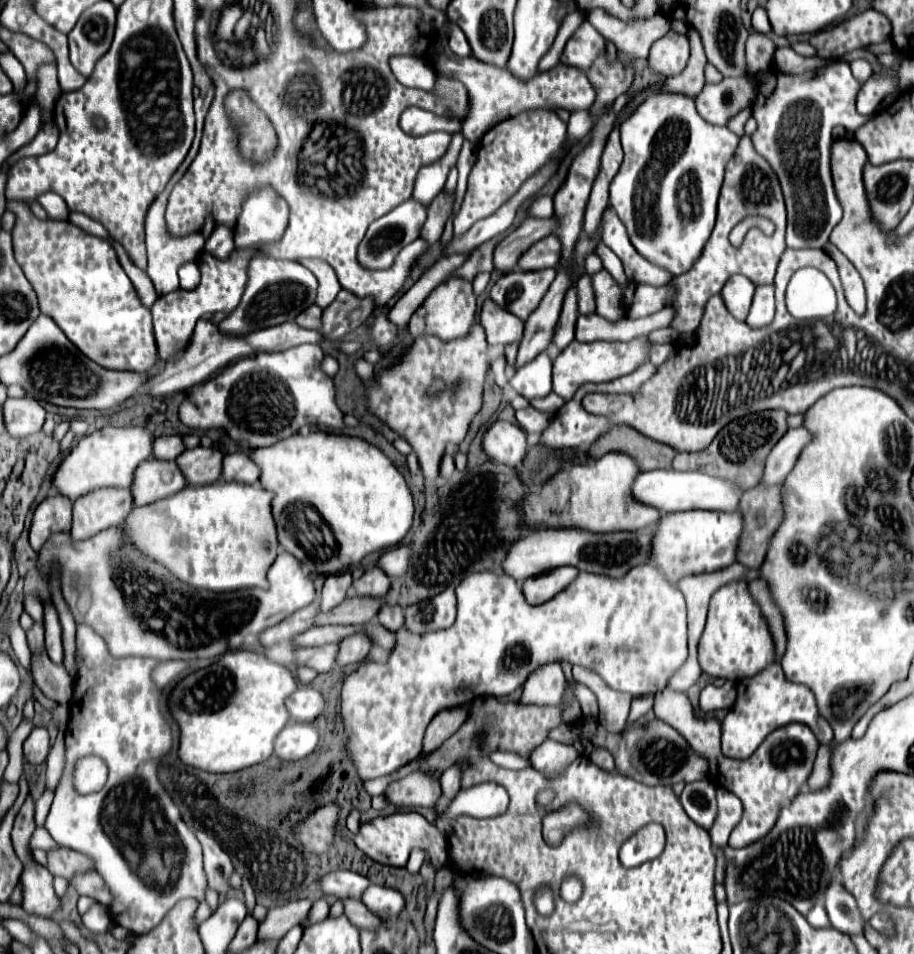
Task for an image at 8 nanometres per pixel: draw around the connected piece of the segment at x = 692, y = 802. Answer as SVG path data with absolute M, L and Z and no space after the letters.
M709 779L687 783L681 793L681 805L685 813L701 827L711 829L717 817L717 789Z

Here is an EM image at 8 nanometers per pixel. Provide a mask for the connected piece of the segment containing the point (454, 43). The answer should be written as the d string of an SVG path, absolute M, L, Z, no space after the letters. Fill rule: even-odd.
M455 23L449 25L449 47L451 47L451 51L453 51L455 55L459 55L459 57L469 57L469 55L471 55L469 43L467 43L463 31L461 31Z

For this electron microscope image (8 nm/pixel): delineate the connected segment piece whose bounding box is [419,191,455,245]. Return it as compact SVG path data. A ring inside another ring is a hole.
M441 191L429 205L427 221L423 225L423 231L419 233L419 237L423 237L423 241L427 241L429 245L433 245L435 241L441 239L443 227L451 215L451 209L453 209L453 201L455 201L455 195L447 195L445 191Z

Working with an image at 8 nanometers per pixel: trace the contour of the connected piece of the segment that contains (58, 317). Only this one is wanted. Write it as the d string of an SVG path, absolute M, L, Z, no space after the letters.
M7 201L7 209L17 215L15 259L39 297L41 313L49 315L95 363L119 371L149 371L157 363L151 311L141 305L111 245L69 221L35 219L27 203Z

